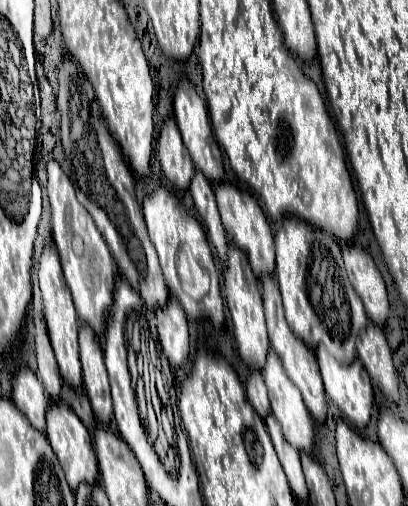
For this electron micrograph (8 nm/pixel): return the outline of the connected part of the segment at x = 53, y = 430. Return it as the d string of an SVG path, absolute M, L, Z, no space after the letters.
M51 404L47 410L47 428L45 428L45 436L65 472L67 484L71 490L75 490L81 482L87 484L95 484L97 482L97 462L95 462L95 450L93 450L93 440L87 432L87 428L83 426L83 422L77 418L77 414L67 406L67 404Z

